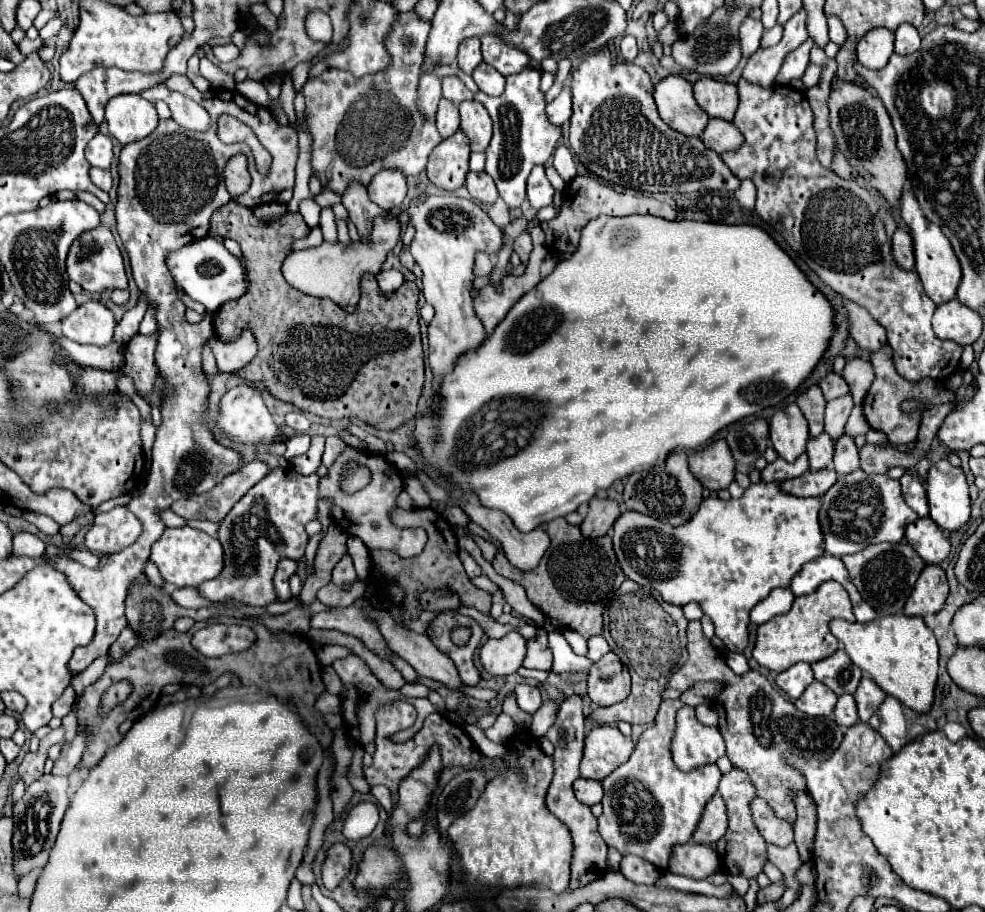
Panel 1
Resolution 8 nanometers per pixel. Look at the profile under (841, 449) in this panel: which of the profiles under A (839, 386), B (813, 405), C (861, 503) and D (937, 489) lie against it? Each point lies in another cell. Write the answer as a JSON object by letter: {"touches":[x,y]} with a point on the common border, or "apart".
{"A":"apart","B":"apart","C":{"touches":[849,473]},"D":"apart"}

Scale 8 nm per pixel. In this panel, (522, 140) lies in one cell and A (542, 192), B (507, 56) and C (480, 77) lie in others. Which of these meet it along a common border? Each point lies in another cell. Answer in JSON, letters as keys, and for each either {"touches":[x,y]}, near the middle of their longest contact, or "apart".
{"A":{"touches":[528,176]},"B":{"touches":[518,72]},"C":{"touches":[497,95]}}

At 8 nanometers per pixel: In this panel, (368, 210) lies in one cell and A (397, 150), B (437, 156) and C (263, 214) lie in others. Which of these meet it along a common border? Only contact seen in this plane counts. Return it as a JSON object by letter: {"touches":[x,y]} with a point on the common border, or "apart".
{"A":{"touches":[351,181]},"B":"apart","C":"apart"}

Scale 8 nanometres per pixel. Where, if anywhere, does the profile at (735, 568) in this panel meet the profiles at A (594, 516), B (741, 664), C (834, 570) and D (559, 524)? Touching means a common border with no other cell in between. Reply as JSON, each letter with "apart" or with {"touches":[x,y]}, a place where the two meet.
{"A":{"touches":[614,522]},"B":{"touches":[735,651]},"C":{"touches":[802,566]},"D":{"touches":[616,557]}}

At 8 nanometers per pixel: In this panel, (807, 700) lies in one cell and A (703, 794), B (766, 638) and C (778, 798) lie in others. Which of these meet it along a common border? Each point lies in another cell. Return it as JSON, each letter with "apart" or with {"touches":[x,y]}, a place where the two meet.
{"A":"apart","B":"apart","C":{"touches":[807,713]}}

